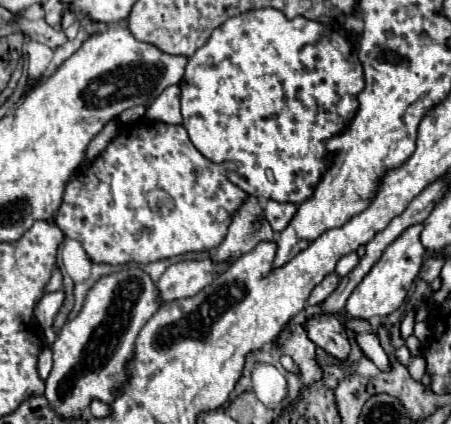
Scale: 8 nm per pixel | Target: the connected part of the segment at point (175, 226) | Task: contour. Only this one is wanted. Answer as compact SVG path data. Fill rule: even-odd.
M140 118L136 122L122 124L118 136L108 144L108 148L98 154L94 162L82 168L66 186L64 202L56 214L56 224L66 236L82 242L92 262L146 264L186 252L212 252L222 242L222 236L226 236L226 228L230 226L234 212L238 212L238 204L248 198L242 188L230 184L226 172L232 172L232 166L206 160L206 156L190 144L184 126L170 126ZM156 188L164 190L174 200L174 210L166 216L154 214L148 206L148 192Z

